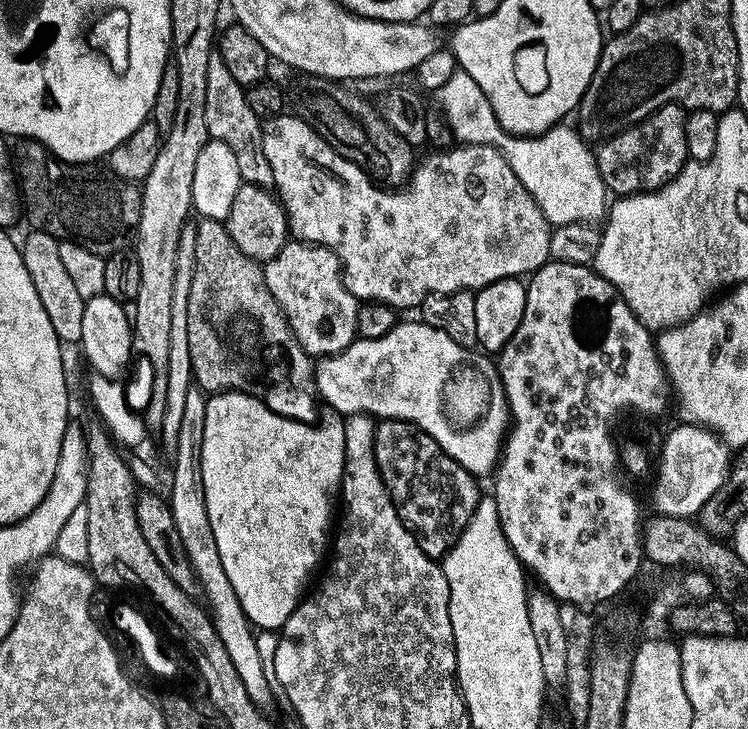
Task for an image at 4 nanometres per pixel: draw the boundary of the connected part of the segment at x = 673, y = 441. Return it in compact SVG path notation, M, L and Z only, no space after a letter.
M680 422L680 425L664 440L664 449L658 452L658 467L655 469L656 485L652 488L652 500L656 503L655 511L661 516L686 516L695 517L706 506L706 498L722 486L722 482L730 471L730 460L728 464L729 445L725 444L711 428L693 424L691 422Z

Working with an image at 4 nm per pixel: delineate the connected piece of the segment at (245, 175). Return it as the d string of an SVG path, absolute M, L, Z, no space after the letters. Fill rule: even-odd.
M219 54L210 58L210 67L206 74L206 130L213 140L226 142L234 150L234 159L238 161L238 174L241 181L259 188L271 189L274 185L274 170L270 170L270 161L262 150L261 117L250 110L246 88L234 80L227 64Z

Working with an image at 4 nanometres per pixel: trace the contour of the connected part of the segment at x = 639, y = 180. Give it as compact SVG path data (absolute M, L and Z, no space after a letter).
M676 102L662 106L642 122L599 141L594 155L598 174L609 193L616 192L617 197L622 197L635 196L637 192L655 192L662 185L669 184L689 161L685 109Z

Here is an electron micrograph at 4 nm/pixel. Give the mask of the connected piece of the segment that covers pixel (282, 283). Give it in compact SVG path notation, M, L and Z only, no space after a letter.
M299 238L280 244L278 254L263 265L266 286L288 320L297 344L309 357L333 356L357 339L360 304L344 284L340 259L328 248L313 246Z

